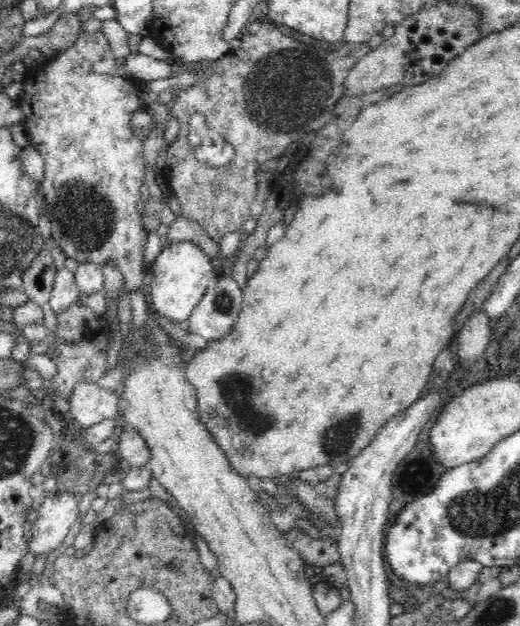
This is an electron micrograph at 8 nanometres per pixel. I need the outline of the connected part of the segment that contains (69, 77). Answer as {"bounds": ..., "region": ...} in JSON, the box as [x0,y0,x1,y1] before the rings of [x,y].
{"bounds":[18,30,150,295],"region":[[[98,30],[94,34],[81,34],[78,40],[73,43],[71,48],[67,48],[63,54],[60,52],[54,57],[49,59],[43,66],[41,72],[35,74],[35,88],[33,88],[33,71],[31,74],[28,72],[25,76],[21,77],[23,84],[23,93],[19,96],[18,100],[21,104],[29,104],[31,108],[31,114],[27,118],[22,118],[25,132],[30,138],[30,144],[35,147],[35,150],[41,154],[44,160],[44,178],[40,183],[40,187],[34,188],[34,196],[36,198],[44,198],[46,204],[46,216],[51,223],[52,238],[61,247],[63,253],[67,258],[73,258],[77,263],[93,263],[97,265],[107,264],[107,262],[114,261],[114,264],[118,265],[119,271],[122,273],[124,286],[129,292],[142,292],[142,294],[149,295],[148,288],[150,287],[148,268],[144,262],[144,252],[146,249],[148,234],[144,228],[142,222],[144,216],[143,211],[139,211],[139,199],[142,198],[142,189],[145,188],[143,184],[143,178],[145,178],[145,158],[143,157],[143,140],[146,136],[137,136],[134,132],[135,127],[131,125],[132,114],[141,109],[145,110],[146,102],[139,102],[139,95],[141,91],[138,90],[136,81],[132,78],[121,77],[119,74],[112,75],[100,75],[91,71],[91,67],[95,62],[103,59],[106,55],[109,55],[110,46],[107,41],[107,37]]]}

